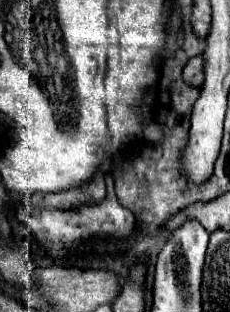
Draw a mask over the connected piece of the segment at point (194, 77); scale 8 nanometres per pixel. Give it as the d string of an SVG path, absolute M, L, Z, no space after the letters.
M198 55L186 63L184 83L190 83L192 87L200 87L204 83L204 59L202 59L202 55Z

